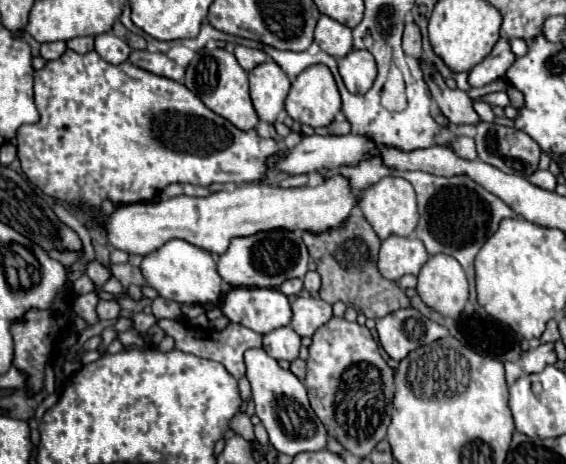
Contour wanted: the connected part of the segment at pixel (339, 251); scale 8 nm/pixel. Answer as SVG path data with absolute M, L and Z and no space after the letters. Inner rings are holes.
M354 208L350 212L350 216L338 228L332 228L332 230L320 232L320 234L312 234L312 232L304 230L302 238L308 246L310 256L314 258L314 262L318 266L318 274L322 276L320 298L326 300L328 304L334 304L340 300L340 302L364 312L366 318L374 318L374 320L410 306L408 296L398 288L398 284L388 282L386 278L380 276L380 272L376 268L380 238L358 208Z

